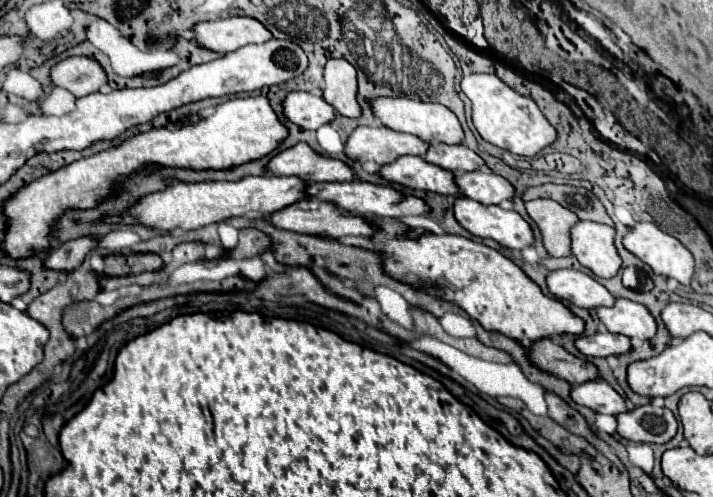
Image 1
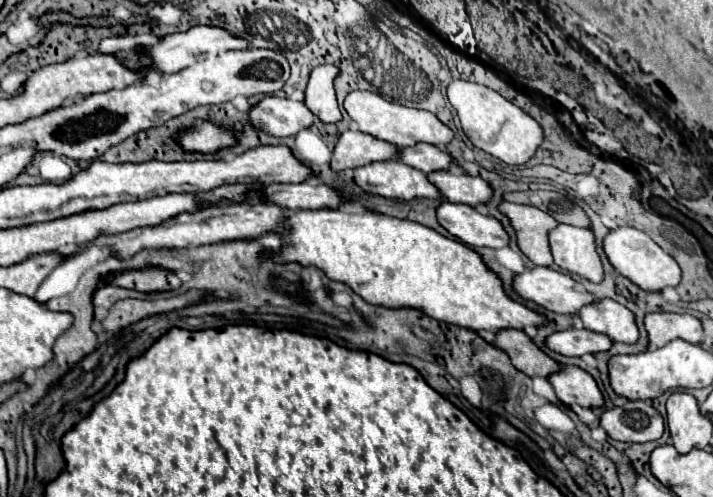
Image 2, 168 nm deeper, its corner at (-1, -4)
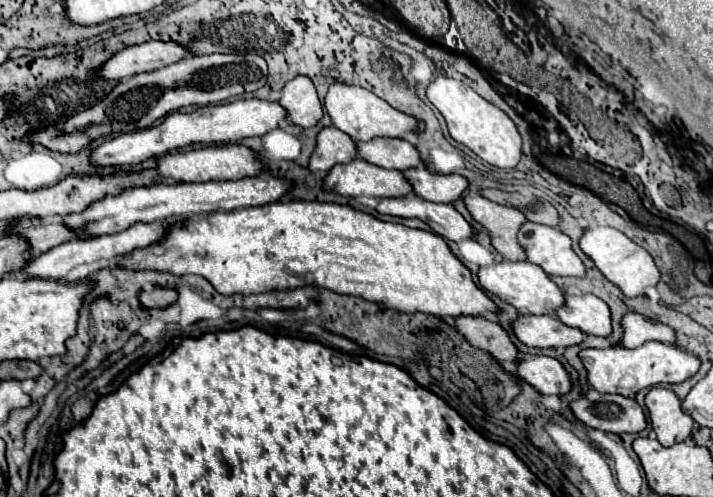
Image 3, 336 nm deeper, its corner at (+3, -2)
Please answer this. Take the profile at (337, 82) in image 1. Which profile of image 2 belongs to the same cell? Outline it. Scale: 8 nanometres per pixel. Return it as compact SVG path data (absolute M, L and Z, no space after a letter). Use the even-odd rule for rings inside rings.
M328 64L316 66L310 72L310 80L304 90L304 104L324 124L338 122L342 118L338 102L336 102L334 86L332 86L332 80L338 76L338 72L340 70L336 66L328 66Z

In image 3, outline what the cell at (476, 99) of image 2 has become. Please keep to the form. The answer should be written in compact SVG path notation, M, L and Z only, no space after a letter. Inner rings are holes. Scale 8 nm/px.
M438 76L426 90L428 100L442 112L446 118L450 136L468 146L474 154L478 154L482 160L490 162L498 168L514 168L522 158L522 136L516 128L516 124L510 120L506 112L502 112L492 102L484 100L480 94L476 94L468 84L458 82L454 78Z

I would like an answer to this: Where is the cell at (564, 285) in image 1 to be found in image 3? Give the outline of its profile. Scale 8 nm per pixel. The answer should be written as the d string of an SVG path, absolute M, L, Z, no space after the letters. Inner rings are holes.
M498 262L494 266L484 266L478 272L480 286L490 294L496 294L504 302L516 306L522 314L548 314L554 316L560 306L564 306L564 292L552 282L552 278L532 262Z

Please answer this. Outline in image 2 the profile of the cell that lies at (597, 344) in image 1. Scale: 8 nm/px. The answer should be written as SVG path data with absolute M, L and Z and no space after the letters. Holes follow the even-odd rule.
M576 328L554 332L544 340L544 344L562 356L594 354L594 352L604 352L612 346L608 336L590 330L576 330Z

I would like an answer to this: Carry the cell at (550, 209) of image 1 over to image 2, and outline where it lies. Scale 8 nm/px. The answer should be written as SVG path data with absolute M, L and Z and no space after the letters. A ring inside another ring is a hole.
M500 202L498 210L510 220L520 252L536 266L552 266L548 232L556 228L558 222L534 206Z

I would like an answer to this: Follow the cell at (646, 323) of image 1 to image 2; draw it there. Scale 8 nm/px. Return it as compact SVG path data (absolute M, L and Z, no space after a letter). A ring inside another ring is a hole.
M610 298L594 300L592 304L580 308L578 314L586 330L600 332L608 336L612 342L632 344L638 340L638 328L634 322L634 314L626 306Z

